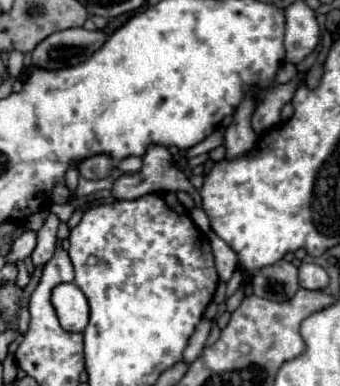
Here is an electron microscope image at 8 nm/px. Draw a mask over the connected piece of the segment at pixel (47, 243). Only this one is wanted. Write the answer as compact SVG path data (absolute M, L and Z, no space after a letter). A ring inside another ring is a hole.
M49 214L43 228L37 232L37 246L31 254L33 264L35 266L43 266L51 260L55 248L57 248L57 226L59 226L59 218L55 214Z

